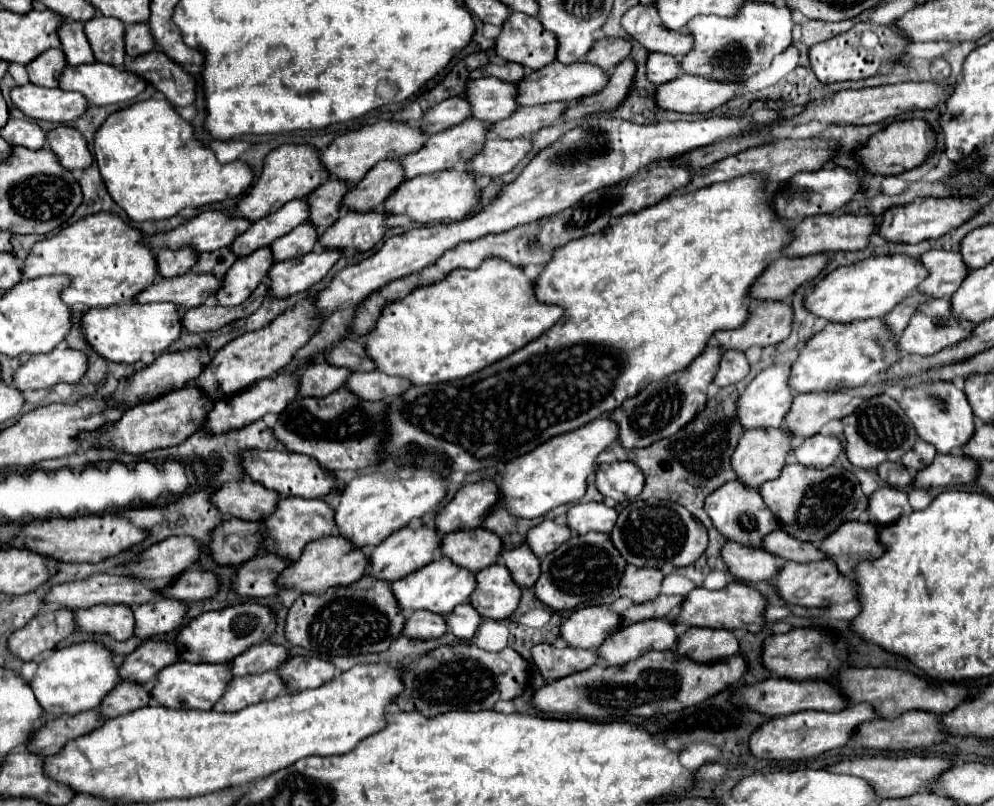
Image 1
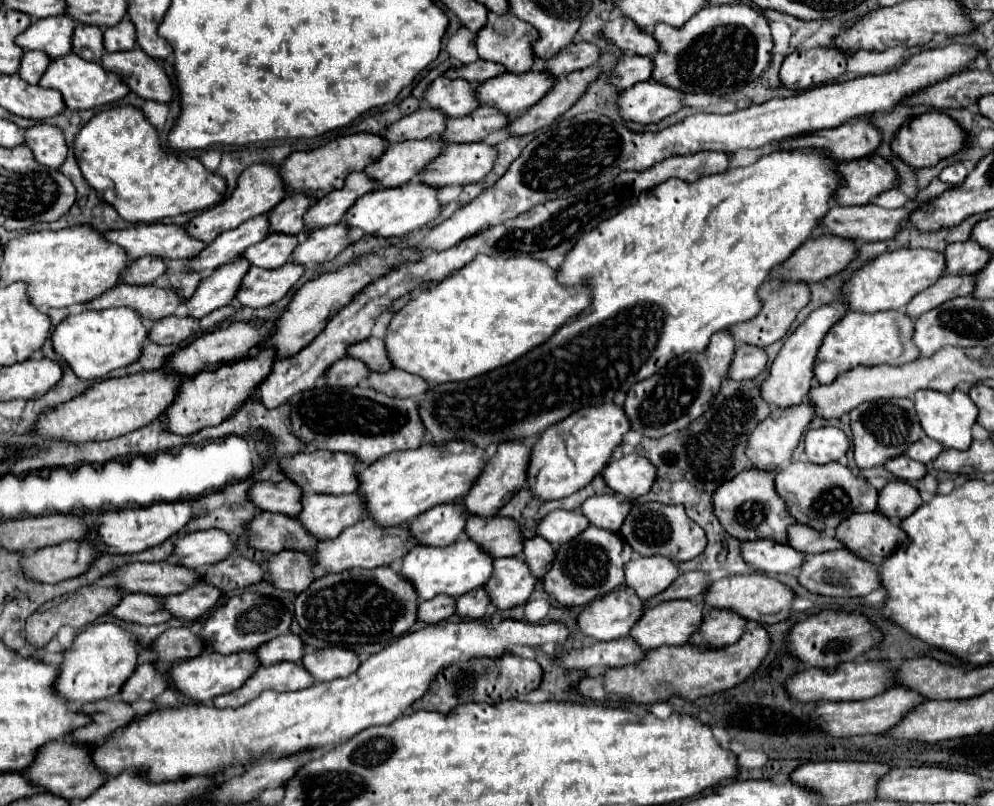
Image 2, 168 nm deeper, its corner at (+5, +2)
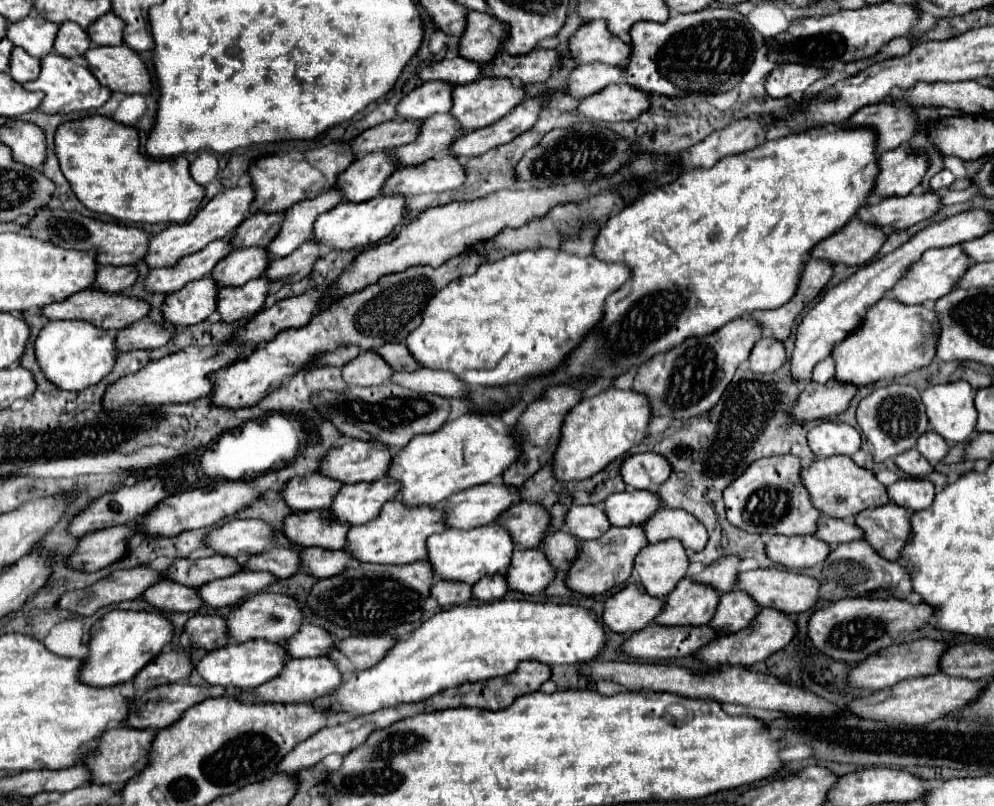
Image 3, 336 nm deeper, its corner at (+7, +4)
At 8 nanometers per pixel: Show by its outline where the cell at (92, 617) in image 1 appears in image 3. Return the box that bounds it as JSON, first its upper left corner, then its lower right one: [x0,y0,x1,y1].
[142,580,200,612]

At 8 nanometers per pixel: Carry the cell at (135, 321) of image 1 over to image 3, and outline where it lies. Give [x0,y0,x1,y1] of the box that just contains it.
[36,320,118,390]

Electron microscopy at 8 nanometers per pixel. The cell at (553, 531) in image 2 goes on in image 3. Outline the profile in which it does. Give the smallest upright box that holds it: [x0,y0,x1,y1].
[564,506,608,540]

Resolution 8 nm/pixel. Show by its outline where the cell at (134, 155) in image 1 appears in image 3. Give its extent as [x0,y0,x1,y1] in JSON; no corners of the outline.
[54,114,206,224]

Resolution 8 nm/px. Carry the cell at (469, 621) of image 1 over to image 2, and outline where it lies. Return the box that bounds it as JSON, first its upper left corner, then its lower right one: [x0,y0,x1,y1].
[456,588,490,618]

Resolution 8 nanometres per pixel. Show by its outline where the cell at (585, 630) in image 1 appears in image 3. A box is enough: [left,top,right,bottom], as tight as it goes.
[602,584,662,634]

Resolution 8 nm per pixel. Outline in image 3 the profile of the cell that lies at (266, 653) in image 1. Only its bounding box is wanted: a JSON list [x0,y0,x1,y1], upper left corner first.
[284,624,334,658]

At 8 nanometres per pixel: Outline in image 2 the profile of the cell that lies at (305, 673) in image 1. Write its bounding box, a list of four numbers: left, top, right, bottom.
[302,646,360,682]

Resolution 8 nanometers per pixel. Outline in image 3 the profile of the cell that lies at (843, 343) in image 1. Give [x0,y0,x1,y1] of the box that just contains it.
[832,298,938,388]

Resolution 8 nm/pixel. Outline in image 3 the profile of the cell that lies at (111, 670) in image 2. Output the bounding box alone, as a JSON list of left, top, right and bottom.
[80,610,172,688]

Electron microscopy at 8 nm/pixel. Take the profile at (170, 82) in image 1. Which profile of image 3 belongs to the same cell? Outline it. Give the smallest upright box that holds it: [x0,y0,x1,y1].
[86,44,152,94]

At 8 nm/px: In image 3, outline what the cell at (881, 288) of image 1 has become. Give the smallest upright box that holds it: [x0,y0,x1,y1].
[884,246,970,304]

